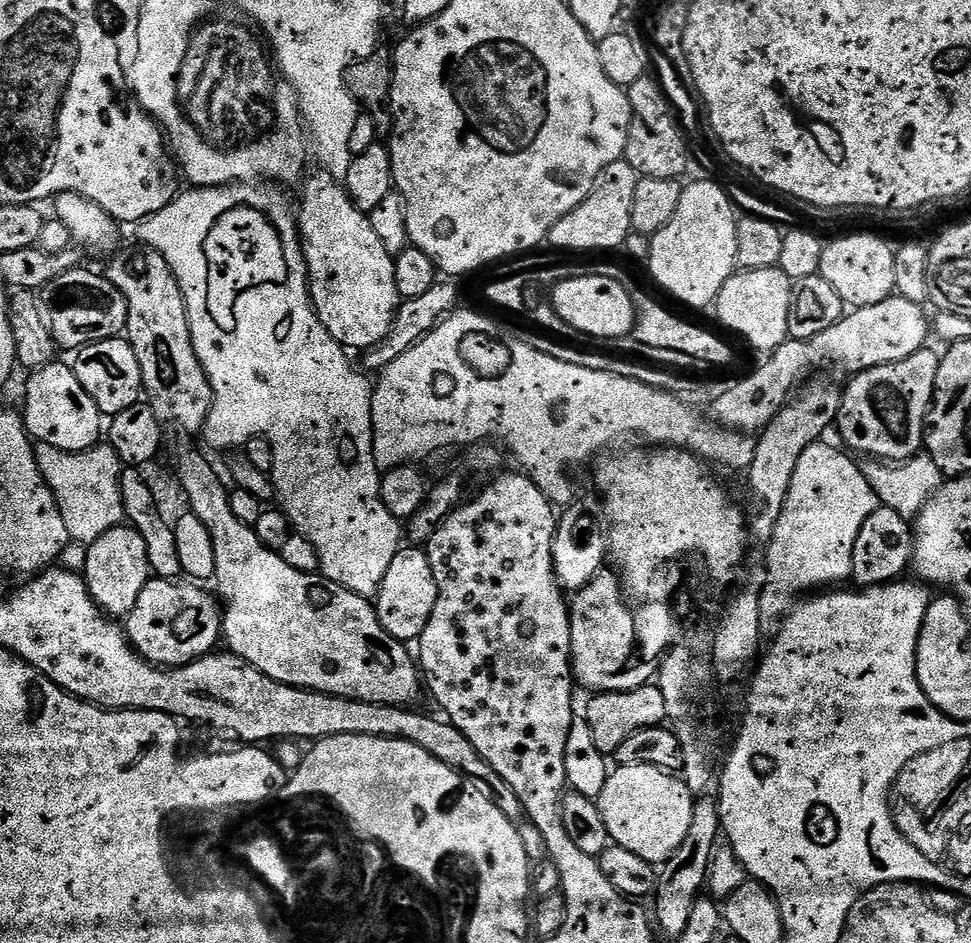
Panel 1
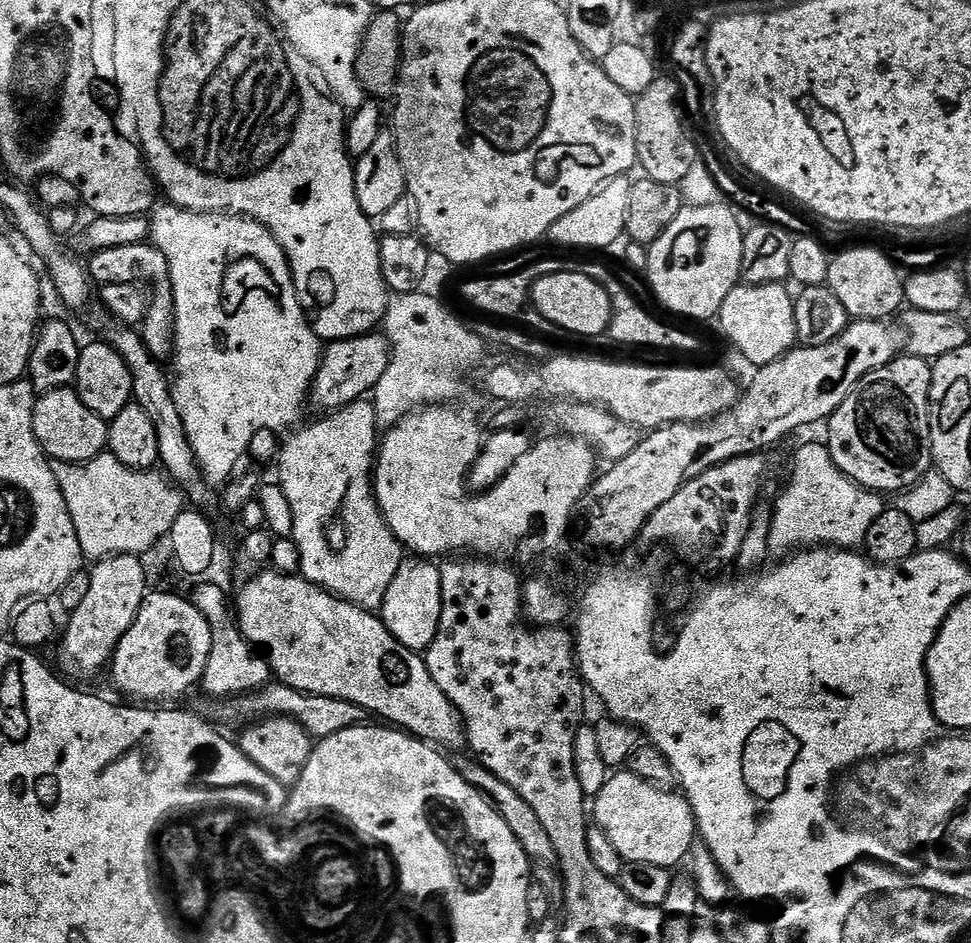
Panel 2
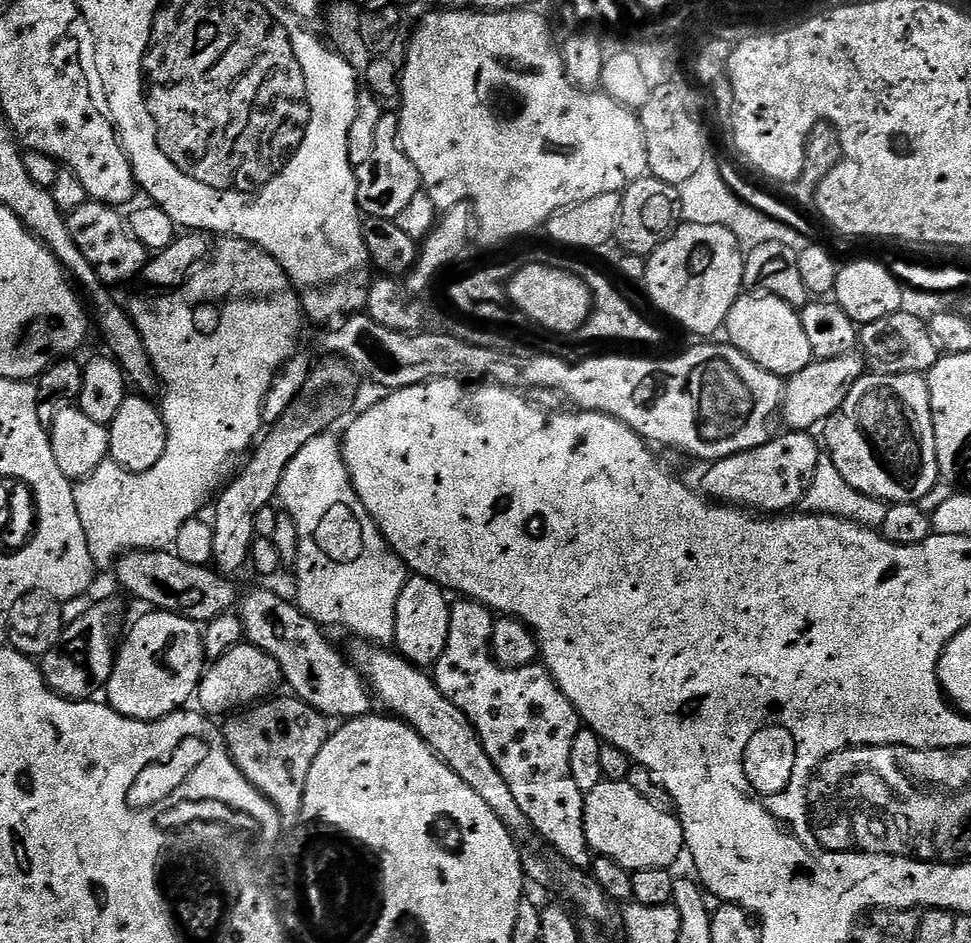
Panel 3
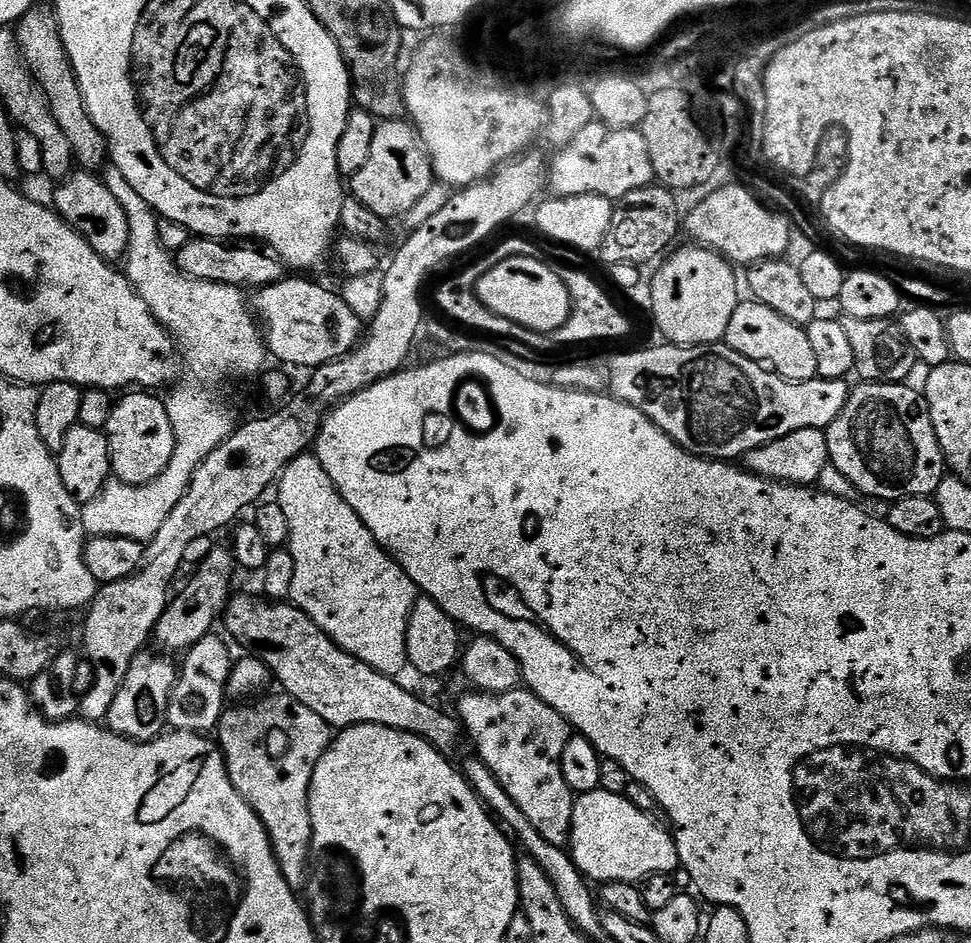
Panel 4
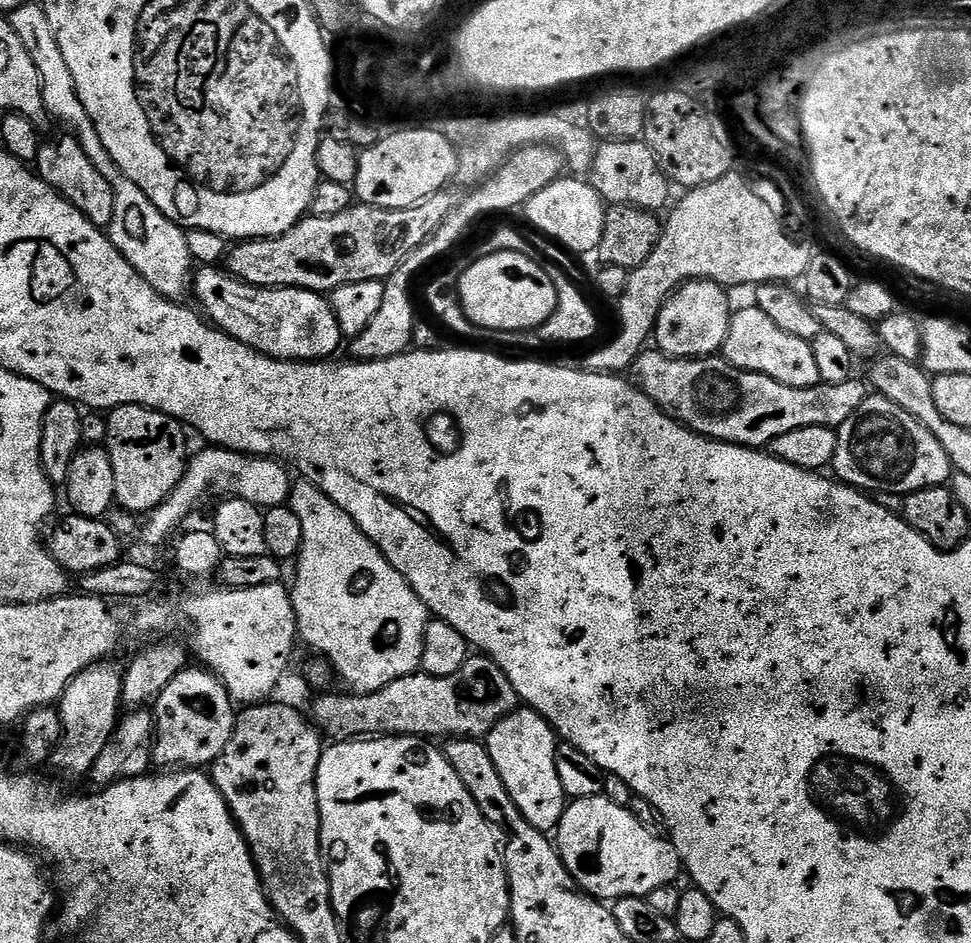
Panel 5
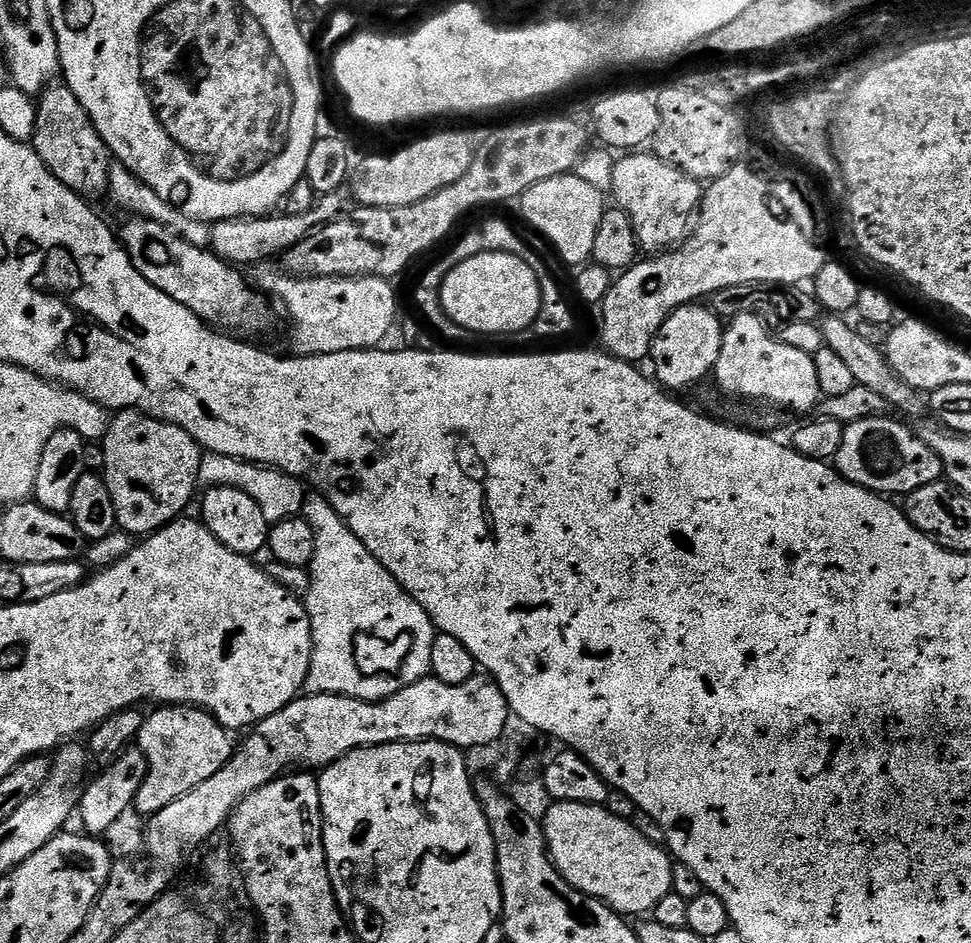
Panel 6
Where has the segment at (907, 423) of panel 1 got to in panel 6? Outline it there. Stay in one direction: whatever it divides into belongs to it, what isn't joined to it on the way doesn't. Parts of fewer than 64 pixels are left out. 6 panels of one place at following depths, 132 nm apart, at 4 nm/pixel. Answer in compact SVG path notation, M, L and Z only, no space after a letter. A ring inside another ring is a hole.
M888 414L871 416L847 425L834 461L836 471L850 483L877 494L907 494L927 484L937 483L944 476L944 467L934 450L926 446L919 434L911 432L903 419L891 420L890 417Z

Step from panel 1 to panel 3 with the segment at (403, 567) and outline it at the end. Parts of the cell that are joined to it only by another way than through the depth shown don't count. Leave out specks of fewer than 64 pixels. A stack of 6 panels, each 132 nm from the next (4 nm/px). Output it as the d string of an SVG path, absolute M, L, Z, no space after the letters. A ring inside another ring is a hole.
M409 575L408 581L402 586L394 618L394 648L418 668L431 669L438 658L442 658L442 650L446 650L446 638L450 634L450 600L447 598L445 589L424 576Z

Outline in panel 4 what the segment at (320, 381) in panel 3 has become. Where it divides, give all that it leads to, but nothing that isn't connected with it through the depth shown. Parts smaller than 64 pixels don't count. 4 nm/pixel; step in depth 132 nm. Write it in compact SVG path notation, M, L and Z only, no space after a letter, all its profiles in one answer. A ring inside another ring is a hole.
M225 547L224 549L216 548L205 556L196 574L183 588L182 592L178 596L173 595L169 599L168 608L162 614L162 618L158 618L158 626L154 633L155 643L160 643L165 648L161 648L165 653L173 654L172 652L177 652L177 654L183 654L194 646L194 642L198 642L198 638L209 635L215 629L212 627L218 624L218 621L223 617L228 606L228 601L232 597L230 586L234 570L236 571L236 563L231 551Z

